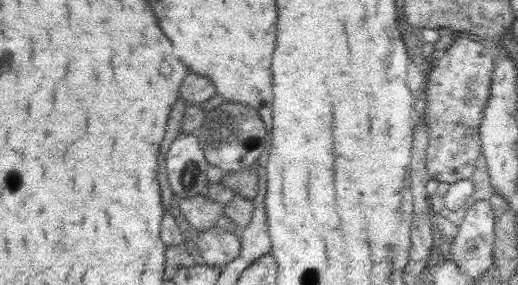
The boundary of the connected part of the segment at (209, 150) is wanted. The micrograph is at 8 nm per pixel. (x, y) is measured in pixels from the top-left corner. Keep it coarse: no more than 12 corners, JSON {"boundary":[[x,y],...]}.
{"boundary":[[223,100],[195,136],[223,172],[255,166],[269,146],[259,114]]}

